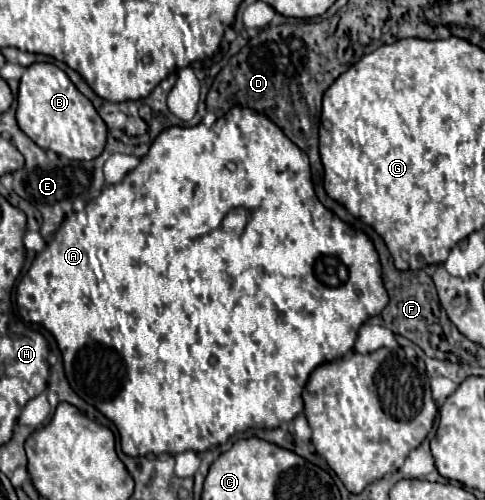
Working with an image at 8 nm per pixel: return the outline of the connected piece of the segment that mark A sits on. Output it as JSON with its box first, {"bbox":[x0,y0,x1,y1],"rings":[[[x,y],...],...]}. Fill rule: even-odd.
{"bbox":[17,106,389,456],"rings":[[[241,106],[231,108],[211,126],[201,122],[193,128],[173,126],[163,130],[135,170],[121,182],[105,186],[103,192],[87,204],[85,212],[76,213],[61,224],[17,286],[17,310],[21,318],[47,328],[55,336],[71,388],[117,426],[121,450],[127,456],[157,456],[163,452],[175,456],[185,450],[205,452],[225,444],[239,430],[277,428],[283,422],[291,422],[303,412],[301,394],[313,370],[351,352],[359,328],[369,318],[379,316],[385,304],[389,304],[389,296],[371,240],[361,230],[341,222],[317,200],[305,152],[267,116]],[[227,162],[233,162],[237,168],[233,172],[227,170]]]}

